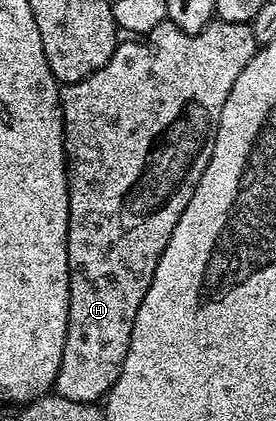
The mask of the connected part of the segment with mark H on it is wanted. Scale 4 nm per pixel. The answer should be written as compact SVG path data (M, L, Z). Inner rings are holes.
M216 18L205 29L190 35L168 21L157 25L157 29L153 29L148 35L131 37L120 42L106 65L97 69L89 77L76 83L66 84L60 90L59 104L63 110L63 151L67 155L67 188L69 189L69 225L67 226L69 321L65 349L61 353L61 369L55 378L54 394L69 397L69 401L99 403L117 381L125 365L125 353L129 353L129 337L133 333L133 321L137 321L137 309L141 309L141 301L145 301L145 293L149 293L149 285L153 285L153 273L157 269L157 261L161 261L161 253L165 253L165 245L169 245L169 237L173 237L173 229L181 213L185 213L185 205L189 205L189 197L193 197L193 189L197 189L197 181L201 181L201 173L205 173L205 165L209 165L209 157L213 157L213 145L217 137L217 125L221 121L221 109L225 109L225 97L229 97L229 89L233 89L233 81L241 77L241 69L249 65L256 50L257 44L250 23L230 23Z

